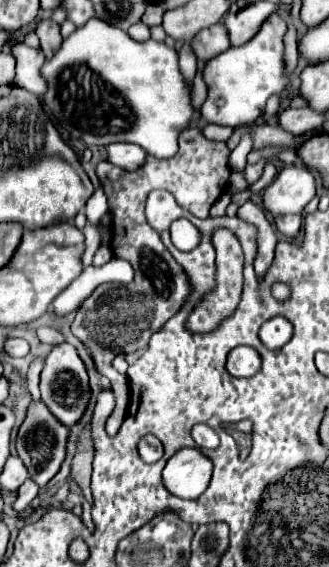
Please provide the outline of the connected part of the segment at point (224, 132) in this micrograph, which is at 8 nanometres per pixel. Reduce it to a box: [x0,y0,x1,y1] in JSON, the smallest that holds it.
[203,125,233,141]

